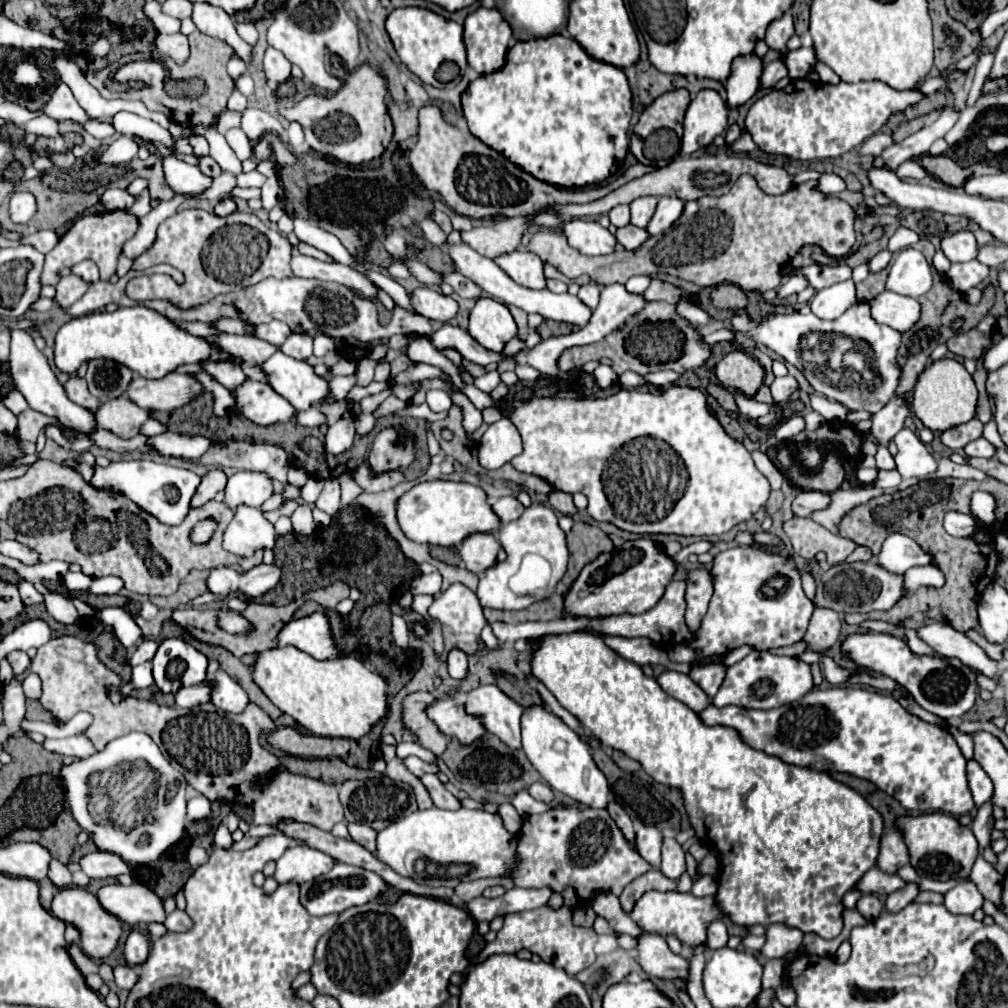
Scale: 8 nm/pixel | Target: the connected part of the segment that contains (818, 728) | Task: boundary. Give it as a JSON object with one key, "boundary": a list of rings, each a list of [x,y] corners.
{"boundary":[[[830,687],[814,689],[790,705],[782,705],[770,711],[740,709],[740,707],[714,707],[708,705],[698,713],[706,725],[734,727],[742,739],[766,755],[774,755],[784,763],[796,767],[812,767],[828,773],[848,773],[874,783],[880,791],[892,795],[908,811],[942,811],[948,815],[964,815],[974,809],[972,793],[968,789],[968,777],[964,773],[966,759],[958,749],[948,729],[912,717],[890,693],[866,691],[858,687]]]}

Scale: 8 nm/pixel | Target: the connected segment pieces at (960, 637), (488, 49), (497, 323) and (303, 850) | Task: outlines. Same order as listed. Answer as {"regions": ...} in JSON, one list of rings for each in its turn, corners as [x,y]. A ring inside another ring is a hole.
{"regions":[[[[946,621],[934,623],[928,627],[918,629],[918,635],[940,655],[956,657],[964,665],[978,669],[982,675],[990,679],[998,679],[998,661],[990,659],[988,653],[976,645],[968,635],[952,629]]],[[[480,7],[464,21],[468,65],[480,75],[500,71],[506,63],[512,29],[498,9]]],[[[482,297],[476,301],[470,313],[468,333],[490,351],[502,351],[504,345],[516,335],[518,327],[508,311],[508,307],[500,301]]],[[[292,847],[276,861],[274,879],[278,883],[306,883],[318,875],[324,875],[332,869],[334,861],[326,853],[320,853],[312,847]]]]}

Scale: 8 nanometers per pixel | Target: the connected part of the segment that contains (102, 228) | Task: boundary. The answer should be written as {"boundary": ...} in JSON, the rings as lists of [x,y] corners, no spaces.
{"boundary":[[[112,211],[106,215],[84,215],[80,217],[68,231],[66,235],[58,241],[58,245],[46,255],[44,263],[44,273],[42,273],[42,285],[56,285],[60,281],[60,269],[72,267],[84,259],[96,261],[100,267],[100,279],[108,281],[116,273],[116,261],[122,251],[122,245],[136,233],[138,221],[126,211]]]}

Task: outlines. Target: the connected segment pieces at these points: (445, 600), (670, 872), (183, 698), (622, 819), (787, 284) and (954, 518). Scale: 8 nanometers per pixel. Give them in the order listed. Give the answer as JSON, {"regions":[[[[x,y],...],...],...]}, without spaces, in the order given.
{"regions":[[[[460,583],[450,585],[428,609],[428,615],[450,627],[454,633],[474,633],[480,635],[486,619],[478,597]]],[[[672,837],[664,839],[662,845],[662,873],[670,879],[680,879],[686,873],[686,861],[684,861],[684,851],[680,843]]],[[[200,683],[200,685],[192,685],[192,687],[182,687],[176,693],[176,705],[178,707],[196,707],[202,703],[210,701],[210,693],[212,687],[208,683]]],[[[612,803],[610,807],[608,807],[608,811],[610,811],[610,815],[612,815],[612,819],[616,821],[616,825],[620,827],[620,831],[624,833],[624,837],[634,845],[634,837],[636,837],[636,833],[634,833],[634,827],[632,827],[632,819],[628,817],[628,813],[618,805],[618,803]]],[[[790,275],[790,277],[782,283],[782,287],[778,289],[778,297],[784,299],[784,297],[788,297],[788,295],[792,295],[792,293],[800,293],[800,291],[806,289],[808,285],[810,285],[810,283],[806,281],[804,275]]],[[[957,511],[946,513],[943,526],[945,531],[954,537],[965,537],[976,531],[976,521],[967,514]]]]}

